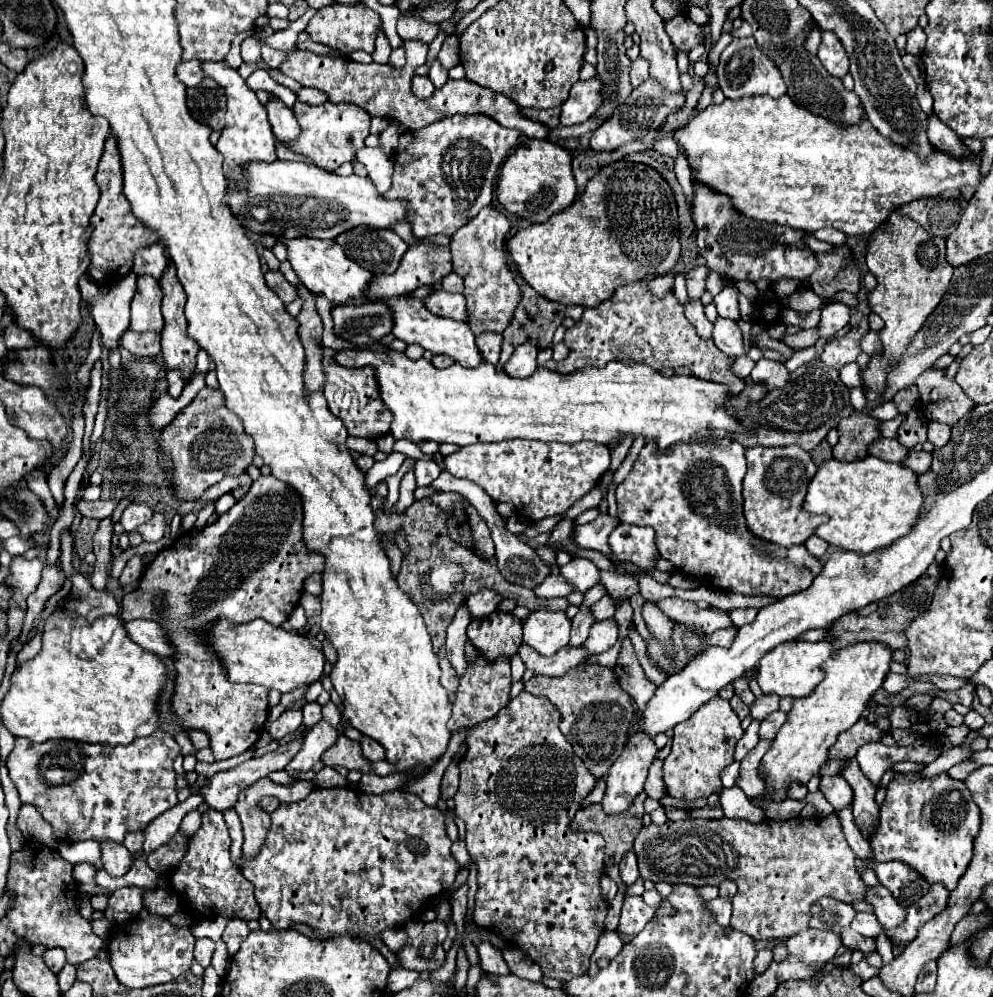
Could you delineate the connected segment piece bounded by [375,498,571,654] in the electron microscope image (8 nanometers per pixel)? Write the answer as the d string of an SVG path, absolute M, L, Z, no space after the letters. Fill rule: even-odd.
M423 498L423 500L415 500L405 512L401 514L383 514L383 512L375 512L375 529L377 532L403 532L405 540L409 544L409 552L403 554L403 564L399 570L399 588L403 592L407 592L411 596L411 600L417 604L417 608L423 614L423 620L427 624L427 630L431 634L433 640L433 652L439 654L439 650L445 644L445 630L451 624L453 616L457 614L457 608L461 606L461 602L465 602L471 594L485 590L485 588L495 588L495 592L501 598L511 598L515 600L519 606L527 606L531 612L533 610L553 610L553 612L567 612L567 608L571 606L567 598L555 598L555 600L541 600L537 596L533 596L533 592L529 588L517 586L507 582L501 572L497 570L495 564L489 564L485 560L481 560L479 556L475 556L469 548L453 542L447 536L447 528L445 528L445 514L431 504L431 500ZM459 564L463 570L463 578L459 584Z

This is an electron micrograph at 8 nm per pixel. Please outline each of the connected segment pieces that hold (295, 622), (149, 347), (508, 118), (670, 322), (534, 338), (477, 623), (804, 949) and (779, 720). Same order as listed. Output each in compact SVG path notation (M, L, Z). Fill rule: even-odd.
M300 605L296 606L289 619L291 626L297 631L302 630L307 624L304 609Z
M127 330L121 336L121 346L125 350L129 350L135 356L153 356L161 352L161 344L159 344L161 336L155 332L145 332L145 334L137 334Z
M405 40L403 48L405 48L406 65L399 68L402 70L397 70L389 64L377 64L377 62L359 64L359 62L353 62L353 60L341 58L341 56L321 56L321 54L315 54L309 50L291 50L287 56L287 62L281 64L279 70L303 86L319 88L335 104L353 102L353 104L365 108L371 116L397 118L409 130L425 128L431 122L437 122L437 120L443 120L443 118L449 118L455 114L485 114L485 116L493 116L493 120L497 120L501 126L515 128L529 138L545 140L549 136L547 128L521 116L517 104L513 104L511 100L505 100L505 96L501 96L497 92L489 92L487 88L473 84L471 80L465 80L465 78L463 80L447 80L447 84L441 90L433 92L431 102L429 102L429 98L419 100L411 92L411 80L415 75L413 70L415 66L425 64L428 45L420 40Z
M645 282L627 284L617 288L617 292L599 304L597 308L585 308L581 320L575 322L571 330L565 332L565 342L569 346L569 356L557 364L557 372L573 374L575 370L589 366L605 366L611 360L631 364L641 362L657 372L665 366L687 366L693 376L717 384L729 386L729 394L739 394L745 384L739 376L731 372L731 362L735 358L725 356L713 340L699 338L695 326L685 318L683 306L673 294L657 298L647 290Z
M517 218L517 222L513 224L513 228L509 230L507 238L505 238L505 260L509 264L509 270L513 272L519 288L521 288L521 302L513 314L513 320L509 324L509 328L503 332L503 350L501 350L501 358L499 358L499 366L505 366L509 362L509 356L513 354L513 348L519 346L519 344L533 344L533 346L539 346L539 348L547 348L551 346L551 340L553 340L553 334L555 330L563 324L563 318L565 318L565 306L563 304L557 304L557 302L551 302L551 300L545 300L541 294L533 292L533 288L529 288L529 284L525 284L521 280L521 274L517 274L517 264L513 264L513 258L509 258L509 250L507 250L507 240L513 238L513 234L519 230L519 222L521 218Z
M495 610L483 620L473 620L467 628L467 638L487 660L511 658L521 646L521 620Z
M807 928L805 932L797 932L793 936L787 936L785 940L773 938L765 942L765 950L769 952L773 952L777 946L783 946L789 956L795 956L809 966L823 966L837 956L837 950L841 948L841 938L839 934L827 930Z
M777 710L777 712L769 714L769 716L761 722L759 736L761 736L761 738L767 738L767 740L773 740L775 734L779 732L779 728L785 724L785 716L787 716L787 712L783 712L783 710Z

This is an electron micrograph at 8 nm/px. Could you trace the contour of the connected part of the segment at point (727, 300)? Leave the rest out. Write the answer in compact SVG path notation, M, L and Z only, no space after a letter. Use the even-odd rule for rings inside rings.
M735 282L725 284L725 288L721 290L721 294L715 296L715 306L717 306L719 316L731 318L731 320L739 320L737 298L739 298L739 288L737 288L737 284L735 284Z

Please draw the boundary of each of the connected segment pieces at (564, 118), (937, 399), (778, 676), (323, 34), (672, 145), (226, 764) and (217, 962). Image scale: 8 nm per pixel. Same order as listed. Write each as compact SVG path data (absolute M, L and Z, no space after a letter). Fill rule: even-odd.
M579 80L571 92L565 104L561 104L561 126L573 126L581 124L591 118L591 114L601 106L601 80Z
M927 368L915 384L919 390L921 412L927 422L953 426L961 416L967 416L973 410L973 400L969 400L961 386L947 376L945 368Z
M791 640L791 644L779 644L769 652L769 656L761 658L759 664L759 686L765 694L773 692L779 696L793 696L793 698L803 698L813 692L813 688L823 680L825 670L821 664L833 654L833 646L829 646L827 640L821 642L801 642L801 640Z
M329 4L317 10L317 14L311 18L307 32L310 39L321 44L329 44L331 48L337 48L345 54L351 54L355 50L373 52L375 50L375 34L381 20L379 14L375 14L371 8L359 4L359 6L347 6L347 4Z
M669 136L659 138L653 148L655 148L657 152L661 152L661 154L667 154L667 156L673 156L673 158L677 156L677 142L675 142L673 138L669 138Z
M249 749L239 756L235 756L233 758L229 758L219 762L205 763L198 761L195 770L199 776L210 778L215 773L234 768L239 764L242 764L243 762L253 758L253 756L254 756L254 749Z
M221 940L217 942L217 948L215 948L215 954L213 954L211 966L215 968L215 972L217 972L221 978L225 976L227 966L229 966L229 954L227 954L227 948L225 948L225 944L223 944Z

